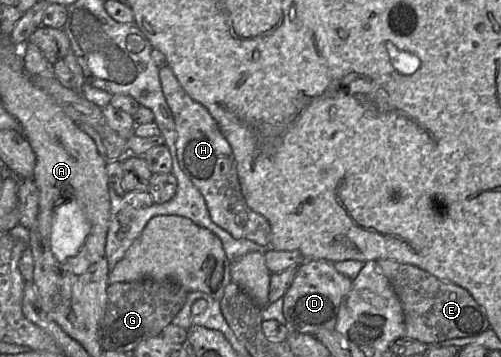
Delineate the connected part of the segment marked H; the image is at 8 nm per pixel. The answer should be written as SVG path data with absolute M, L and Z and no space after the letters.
M168 65L159 69L159 80L175 124L179 166L202 194L211 220L235 239L246 239L262 247L270 247L270 224L247 205L231 147L217 123L204 106L186 94Z

